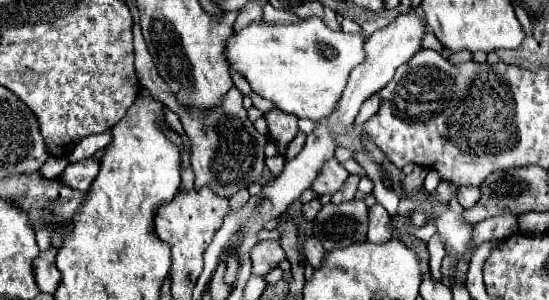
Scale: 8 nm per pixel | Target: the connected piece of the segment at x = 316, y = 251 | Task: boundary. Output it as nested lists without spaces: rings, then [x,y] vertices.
[[[309,236],[309,238],[303,242],[301,248],[303,248],[305,260],[307,260],[313,268],[321,264],[321,260],[323,260],[323,256],[325,256],[325,250],[323,250],[323,246],[321,246],[321,242],[319,242],[317,238]]]

